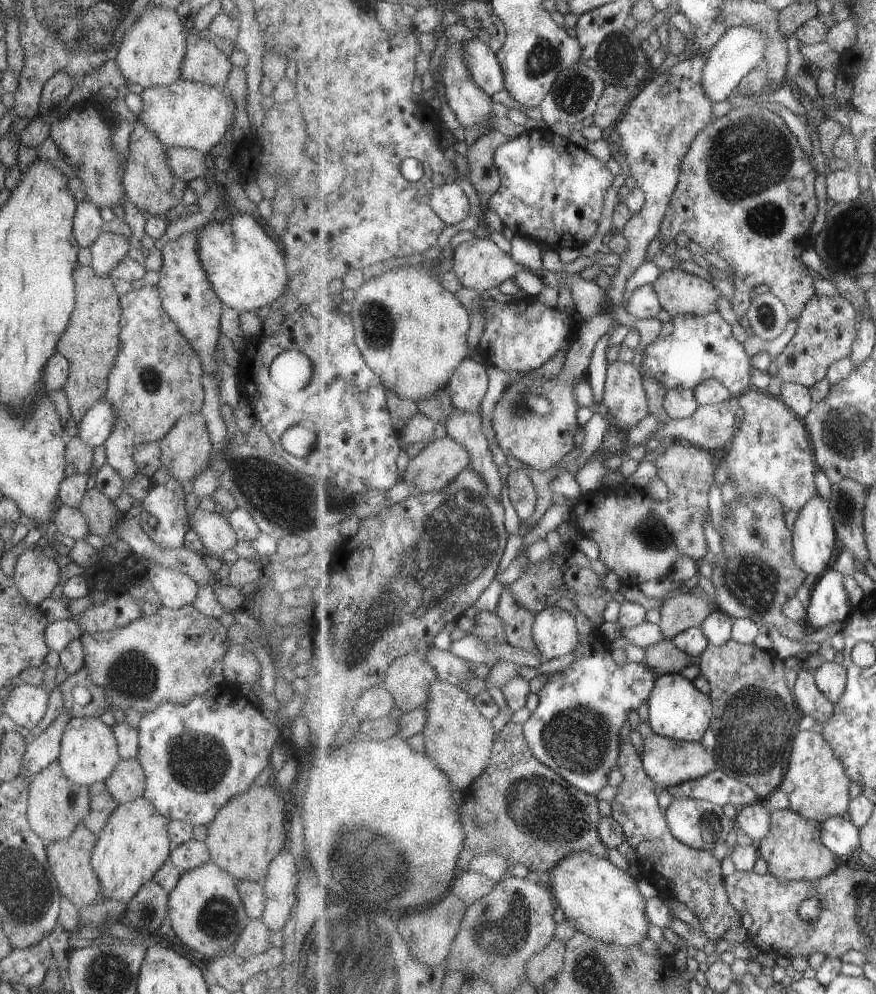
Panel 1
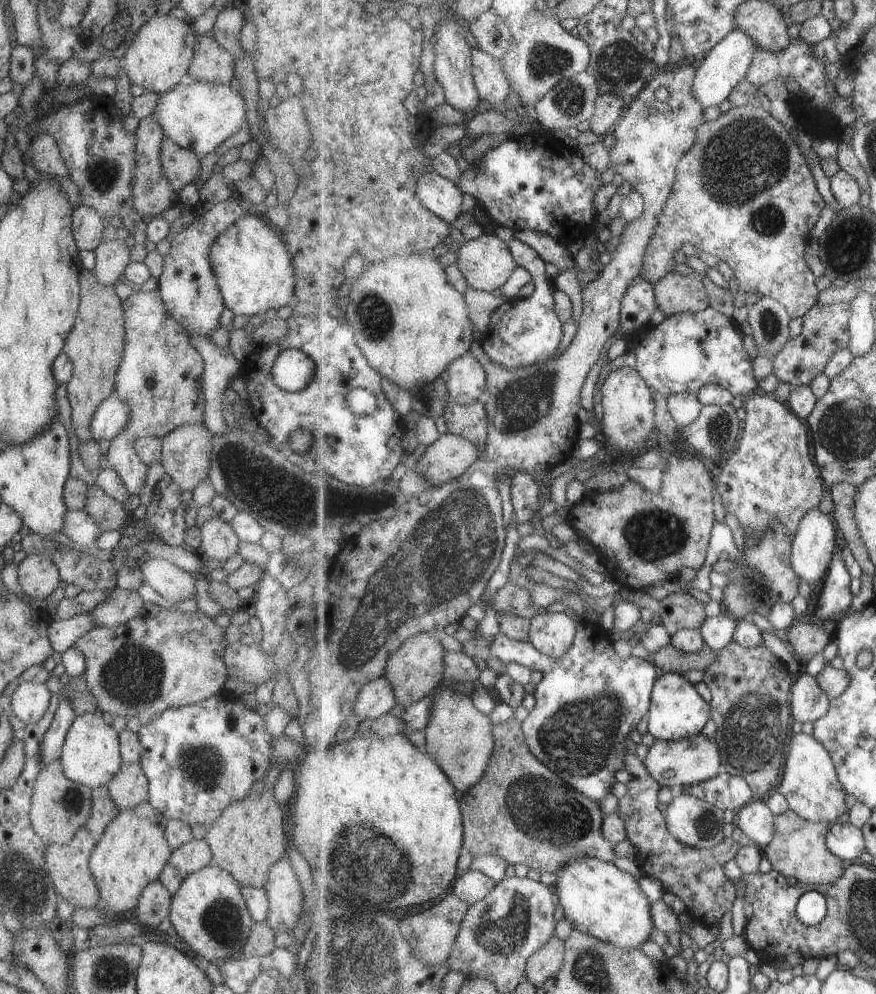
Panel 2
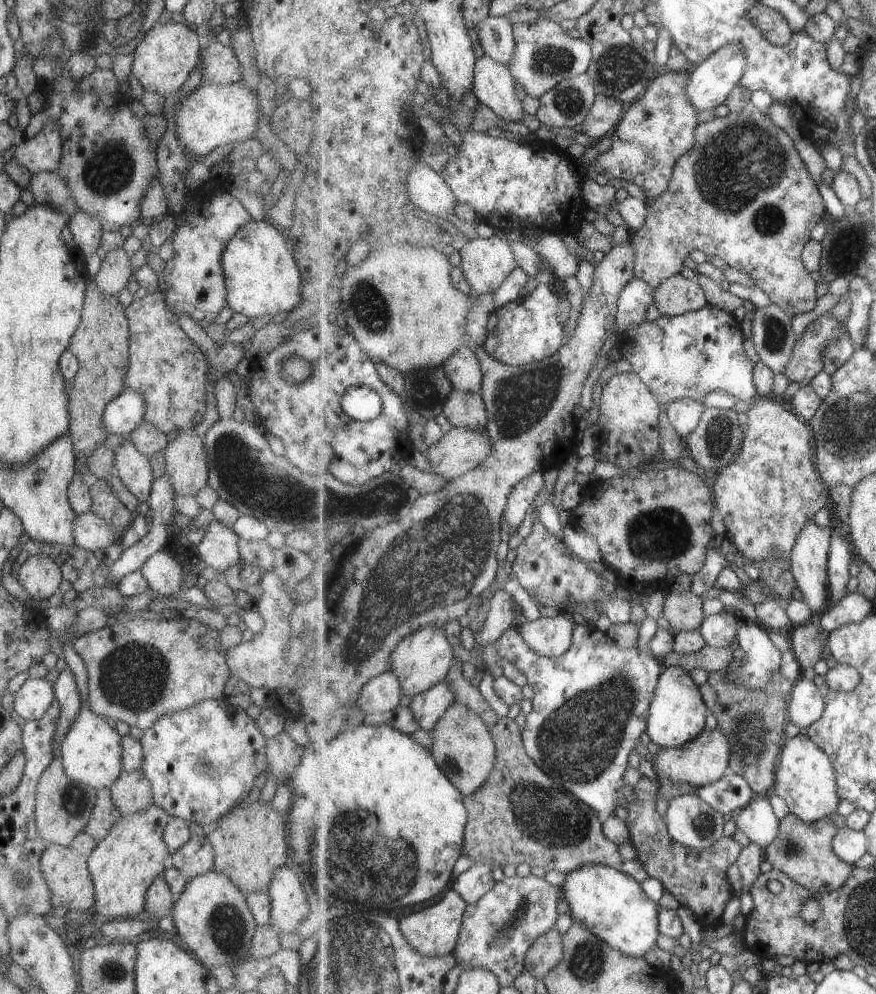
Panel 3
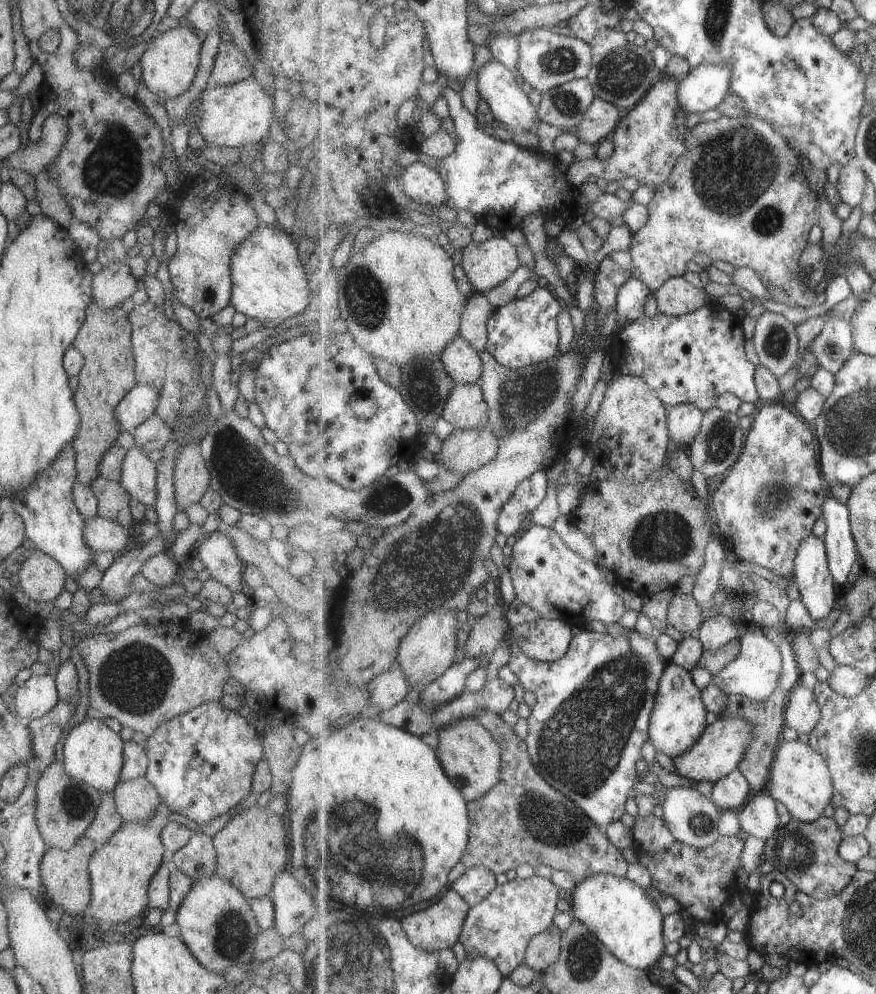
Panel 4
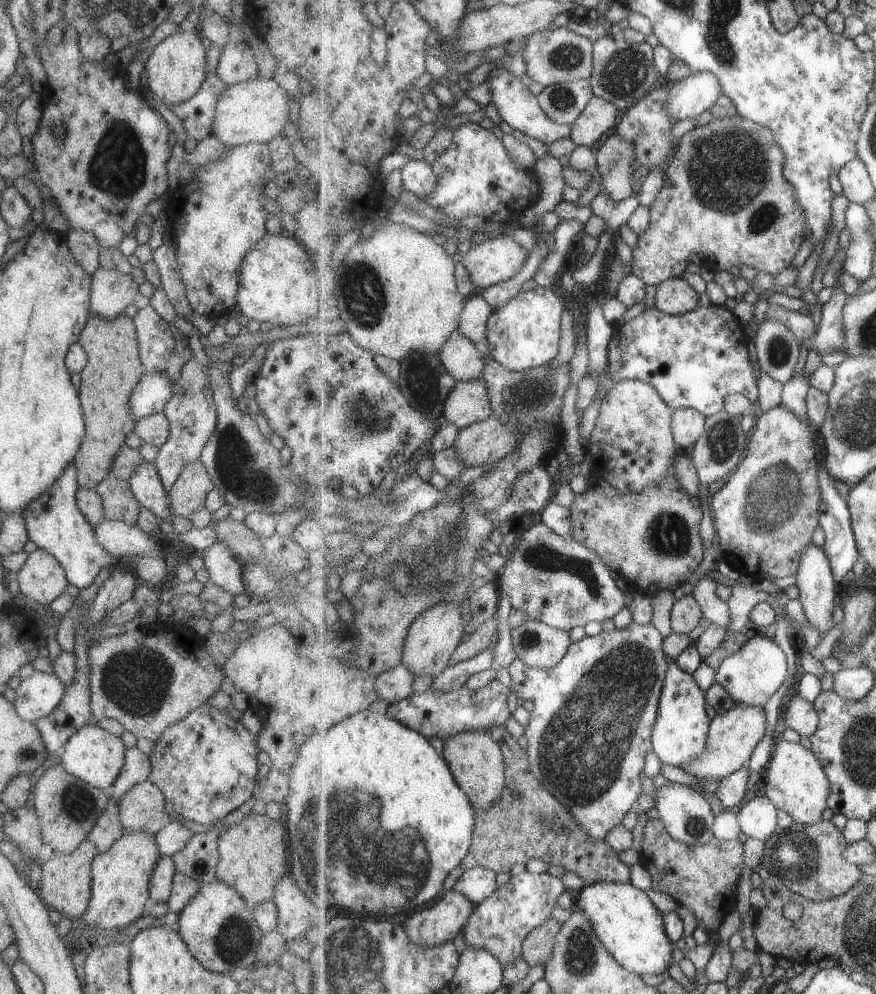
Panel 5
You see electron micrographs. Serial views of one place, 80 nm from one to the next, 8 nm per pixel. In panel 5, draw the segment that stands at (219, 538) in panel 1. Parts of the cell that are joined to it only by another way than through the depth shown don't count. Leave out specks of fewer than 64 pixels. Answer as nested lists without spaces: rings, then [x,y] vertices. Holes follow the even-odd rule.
[[[216,540],[203,549],[201,558],[208,580],[215,586],[233,595],[244,592],[243,563],[221,541]]]

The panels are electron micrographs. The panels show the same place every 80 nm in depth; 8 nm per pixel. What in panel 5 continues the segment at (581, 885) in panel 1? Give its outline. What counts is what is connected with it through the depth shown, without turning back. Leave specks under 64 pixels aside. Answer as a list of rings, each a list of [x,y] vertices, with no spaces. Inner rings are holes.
[[[599,881],[586,885],[574,895],[575,908],[585,913],[592,920],[594,929],[604,942],[609,952],[630,971],[635,971],[641,976],[645,974],[659,974],[673,963],[671,952],[675,948],[666,931],[664,914],[653,904],[653,900],[647,896],[646,890],[641,890],[631,881],[616,883],[611,881]]]

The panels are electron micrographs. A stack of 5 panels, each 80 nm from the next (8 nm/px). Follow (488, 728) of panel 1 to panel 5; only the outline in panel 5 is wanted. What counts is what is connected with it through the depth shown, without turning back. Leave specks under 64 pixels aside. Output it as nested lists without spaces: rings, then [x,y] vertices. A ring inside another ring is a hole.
[[[465,731],[447,737],[443,742],[443,755],[475,810],[490,807],[502,795],[507,782],[504,750],[489,732]]]

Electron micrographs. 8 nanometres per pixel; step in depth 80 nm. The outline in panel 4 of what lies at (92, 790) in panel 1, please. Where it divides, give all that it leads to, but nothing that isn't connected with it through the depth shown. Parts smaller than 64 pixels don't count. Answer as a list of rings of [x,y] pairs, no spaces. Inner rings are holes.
[[[111,793],[101,794],[95,816],[84,830],[95,846],[101,846],[122,825],[122,818],[117,812]]]

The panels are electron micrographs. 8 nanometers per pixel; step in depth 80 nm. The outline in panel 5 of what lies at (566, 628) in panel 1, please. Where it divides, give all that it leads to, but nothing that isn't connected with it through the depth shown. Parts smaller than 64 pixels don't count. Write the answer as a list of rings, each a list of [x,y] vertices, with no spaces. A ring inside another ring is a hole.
[[[535,620],[512,628],[511,636],[516,656],[525,665],[538,669],[555,667],[574,643],[568,630]]]

